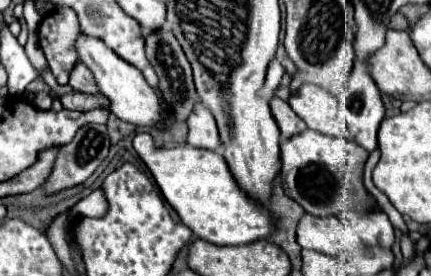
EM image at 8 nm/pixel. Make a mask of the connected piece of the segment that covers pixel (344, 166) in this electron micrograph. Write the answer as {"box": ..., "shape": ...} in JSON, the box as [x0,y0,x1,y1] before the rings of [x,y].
{"box":[281,130,377,216],"shape":[[[305,130],[283,142],[281,146],[281,182],[289,198],[299,202],[313,216],[337,216],[341,210],[369,210],[369,202],[377,202],[363,184],[363,168],[369,152],[345,138],[323,136]]]}

